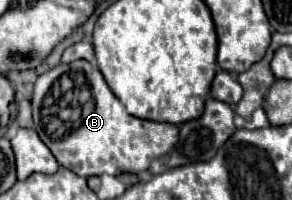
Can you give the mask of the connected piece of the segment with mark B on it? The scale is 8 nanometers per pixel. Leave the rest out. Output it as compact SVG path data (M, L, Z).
M86 60L56 66L34 84L34 128L54 158L78 176L138 174L148 170L154 158L166 156L178 142L178 128L168 122L152 122L130 116L104 82L102 72Z

